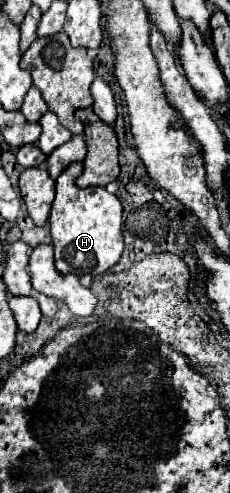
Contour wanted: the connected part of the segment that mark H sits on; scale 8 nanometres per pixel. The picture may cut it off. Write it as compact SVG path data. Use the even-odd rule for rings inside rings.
M73 135L71 141L57 147L47 157L47 171L49 171L51 179L57 179L57 185L55 185L57 195L55 195L55 201L51 207L51 215L49 215L51 239L53 239L53 247L55 247L55 267L63 273L73 273L79 277L105 273L109 267L113 267L119 261L121 251L123 251L123 233L121 233L123 207L121 207L121 201L115 195L107 193L103 187L79 189L75 185L75 179L83 171L83 163L75 163L75 161L83 161L85 153L87 153L87 149L85 149L83 135Z

